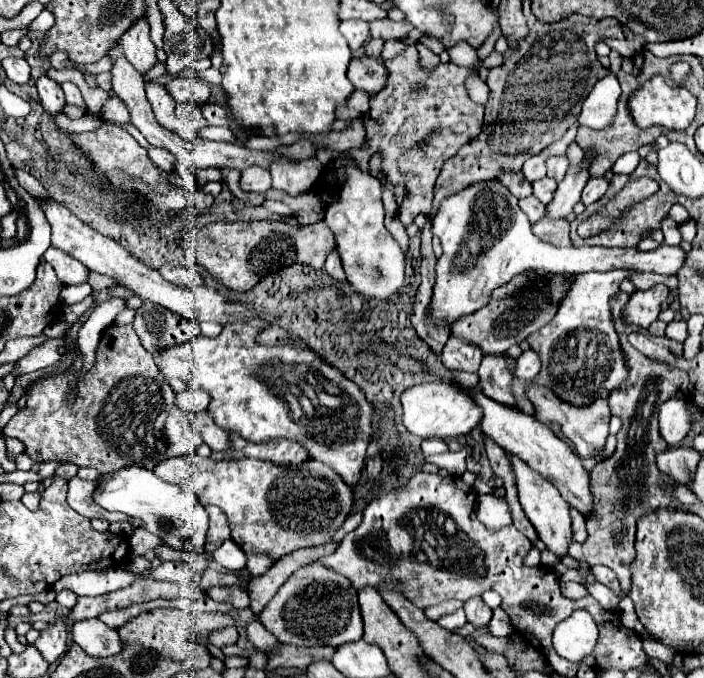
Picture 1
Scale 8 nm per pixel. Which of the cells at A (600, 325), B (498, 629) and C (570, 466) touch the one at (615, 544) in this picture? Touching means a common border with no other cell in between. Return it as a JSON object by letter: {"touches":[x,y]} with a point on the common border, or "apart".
{"A":{"touches":[624,362]},"B":"apart","C":{"touches":[592,495]}}

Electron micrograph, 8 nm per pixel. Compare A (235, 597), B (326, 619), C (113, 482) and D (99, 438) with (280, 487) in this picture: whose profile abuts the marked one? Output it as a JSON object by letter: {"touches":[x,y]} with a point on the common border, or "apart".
{"A":"apart","B":"apart","C":{"touches":[165,480]},"D":{"touches":[171,457]}}

